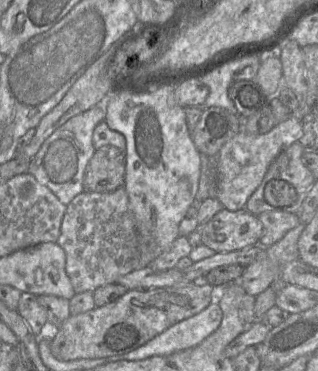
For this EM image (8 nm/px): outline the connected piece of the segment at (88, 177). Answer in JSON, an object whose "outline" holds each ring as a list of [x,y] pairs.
{"outline":[[[107,147],[95,150],[87,165],[83,189],[91,193],[110,193],[125,183],[125,153],[108,157]]]}

